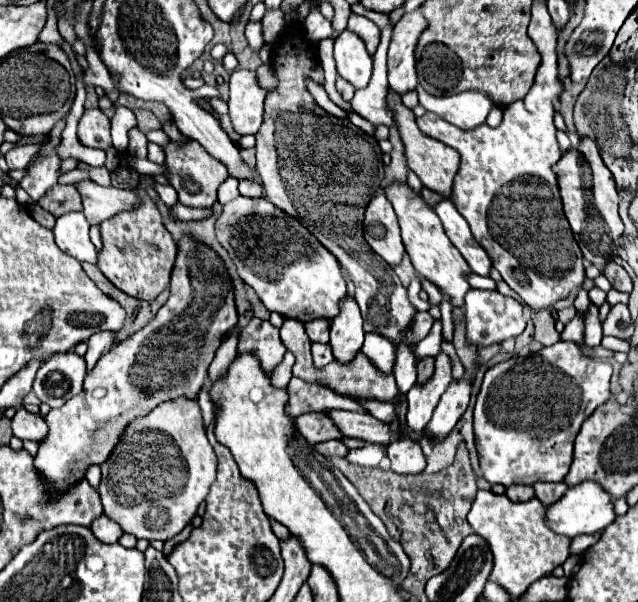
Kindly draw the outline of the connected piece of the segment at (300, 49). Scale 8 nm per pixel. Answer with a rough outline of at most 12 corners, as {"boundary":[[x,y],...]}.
{"boundary":[[288,26],[256,168],[356,284],[364,330],[418,310],[362,236],[378,140],[314,102],[324,70]]}

